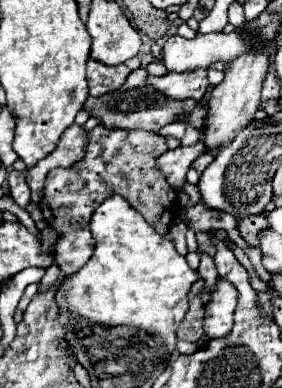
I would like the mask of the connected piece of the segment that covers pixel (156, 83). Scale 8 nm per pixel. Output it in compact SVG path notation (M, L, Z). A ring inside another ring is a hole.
M196 69L196 71L186 71L186 73L166 73L162 77L148 75L146 85L152 85L158 93L162 93L168 99L184 101L192 97L198 101L204 97L208 79L206 79L204 69Z

